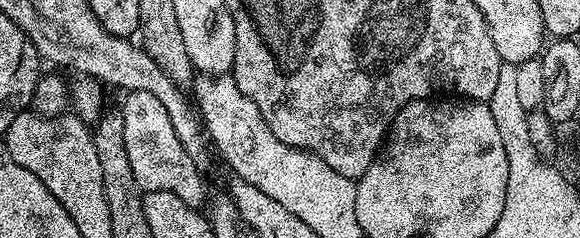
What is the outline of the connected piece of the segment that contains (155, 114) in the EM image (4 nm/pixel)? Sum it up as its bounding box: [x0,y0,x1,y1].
[121,90,207,208]

